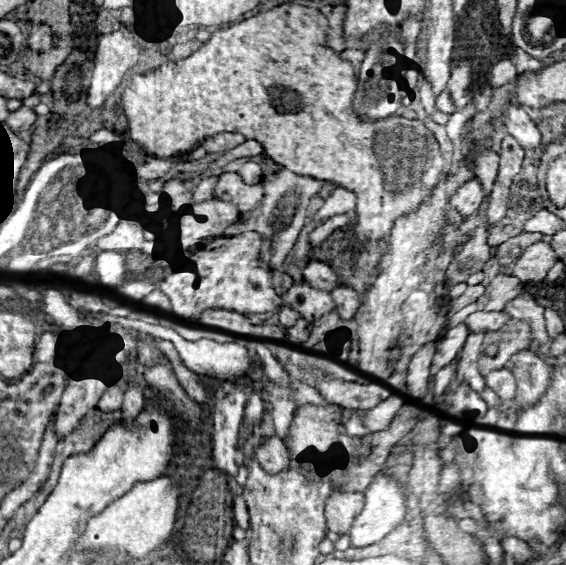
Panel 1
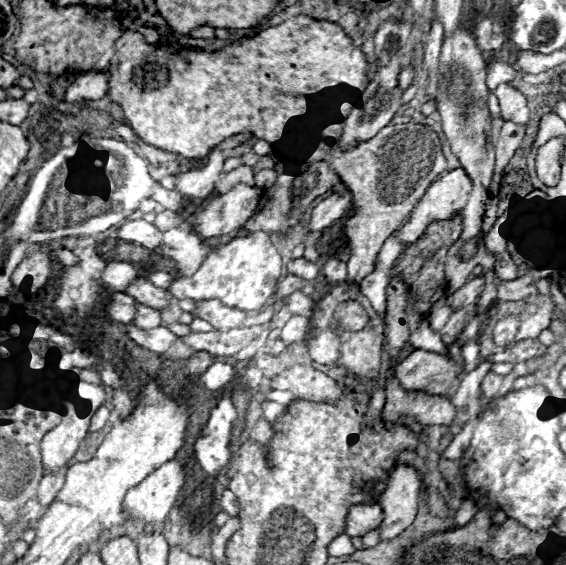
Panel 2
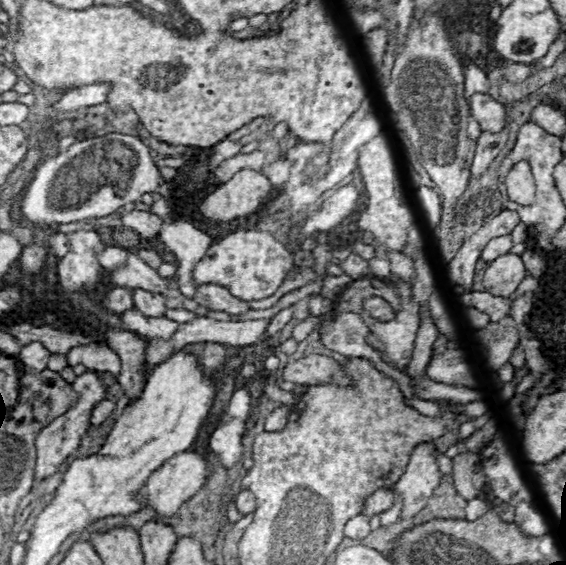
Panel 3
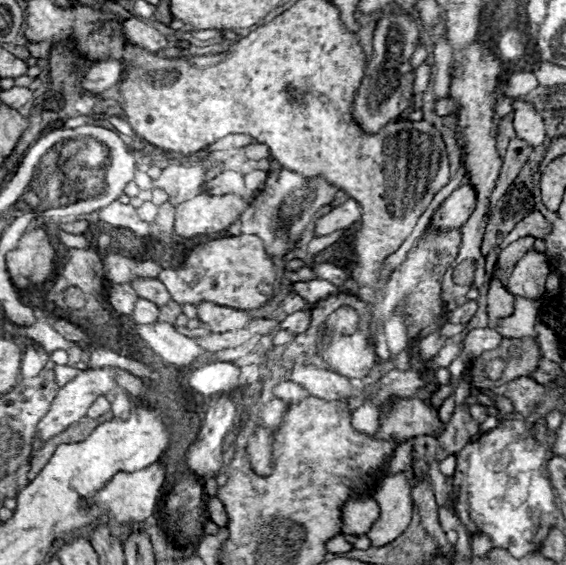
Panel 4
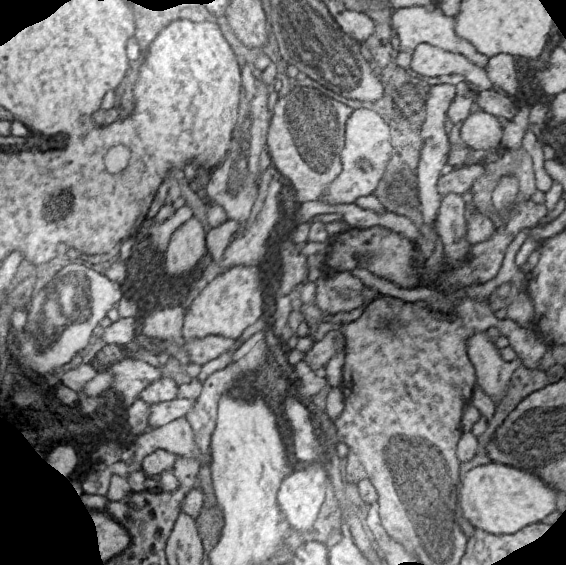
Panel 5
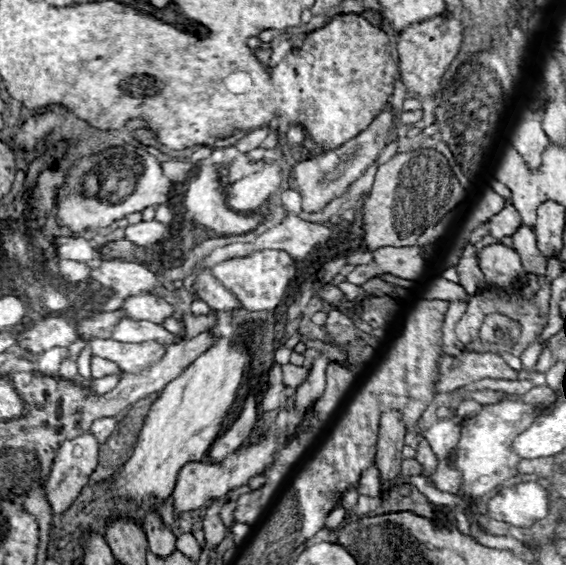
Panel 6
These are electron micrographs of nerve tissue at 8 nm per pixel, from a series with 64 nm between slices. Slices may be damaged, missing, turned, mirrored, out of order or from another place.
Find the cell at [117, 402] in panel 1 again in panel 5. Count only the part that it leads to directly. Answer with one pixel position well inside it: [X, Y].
[193, 503]

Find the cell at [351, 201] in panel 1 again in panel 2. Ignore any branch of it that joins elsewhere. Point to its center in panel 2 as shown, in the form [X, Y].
[329, 210]

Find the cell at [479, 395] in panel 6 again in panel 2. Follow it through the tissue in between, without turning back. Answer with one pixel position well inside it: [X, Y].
[490, 386]

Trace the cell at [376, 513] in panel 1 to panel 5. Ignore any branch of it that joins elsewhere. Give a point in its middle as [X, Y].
[494, 376]

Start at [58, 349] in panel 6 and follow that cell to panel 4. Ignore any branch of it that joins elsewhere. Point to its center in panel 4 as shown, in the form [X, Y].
[34, 362]

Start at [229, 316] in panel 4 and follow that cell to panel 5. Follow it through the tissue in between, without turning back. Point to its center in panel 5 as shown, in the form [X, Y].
[202, 351]

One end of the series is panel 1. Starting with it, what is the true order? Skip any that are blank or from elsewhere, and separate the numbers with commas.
1, 4, 2, 3, 5, 6

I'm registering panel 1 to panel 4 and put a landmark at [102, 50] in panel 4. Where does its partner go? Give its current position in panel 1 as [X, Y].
[97, 63]

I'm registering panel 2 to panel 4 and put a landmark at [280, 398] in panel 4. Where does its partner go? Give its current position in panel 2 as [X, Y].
[283, 404]

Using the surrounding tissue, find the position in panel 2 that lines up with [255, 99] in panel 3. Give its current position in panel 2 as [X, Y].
[235, 113]

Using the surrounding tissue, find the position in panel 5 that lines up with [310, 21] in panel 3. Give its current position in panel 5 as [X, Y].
[151, 76]

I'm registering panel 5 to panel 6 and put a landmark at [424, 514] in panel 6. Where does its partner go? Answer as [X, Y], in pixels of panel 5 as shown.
[541, 383]

